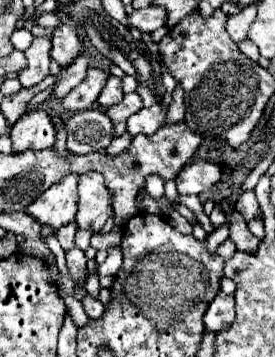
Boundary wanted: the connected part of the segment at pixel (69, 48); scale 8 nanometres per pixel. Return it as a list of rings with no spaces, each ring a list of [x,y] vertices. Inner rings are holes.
[[[59,24],[51,36],[51,58],[57,60],[63,68],[69,66],[81,54],[81,42],[77,32],[69,24]]]

